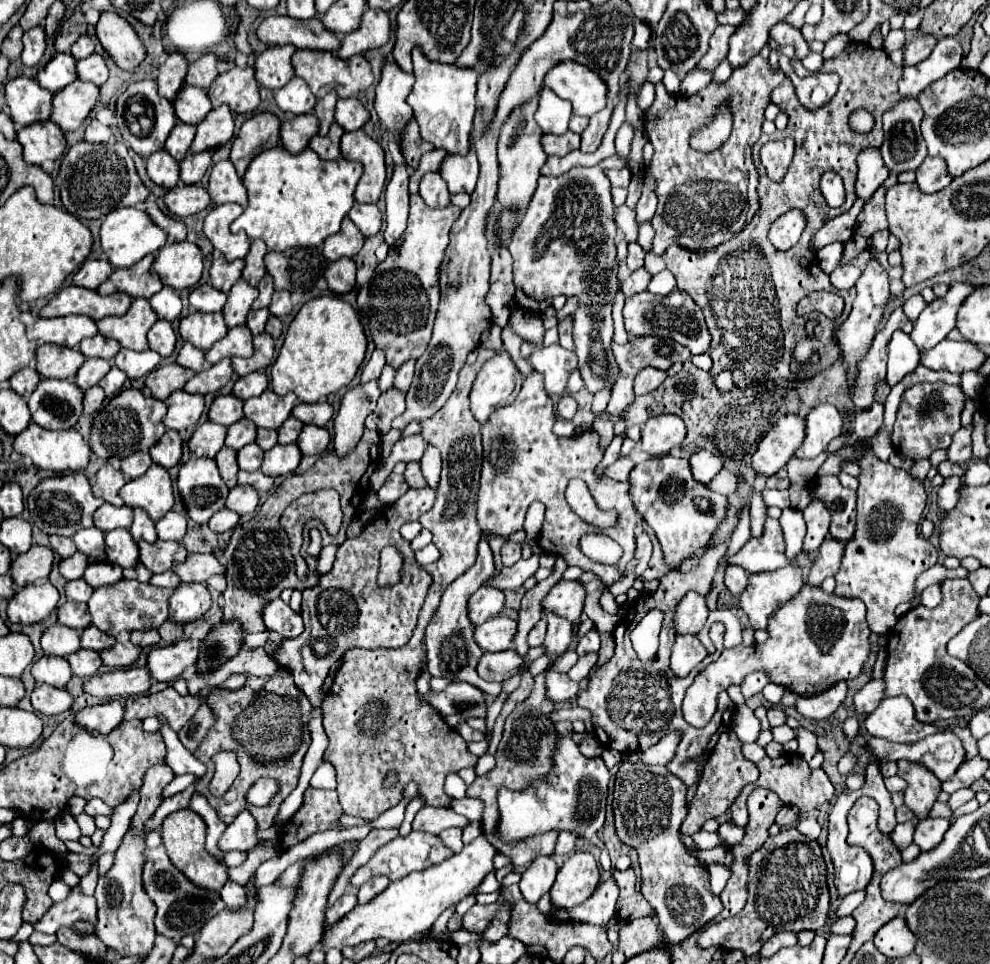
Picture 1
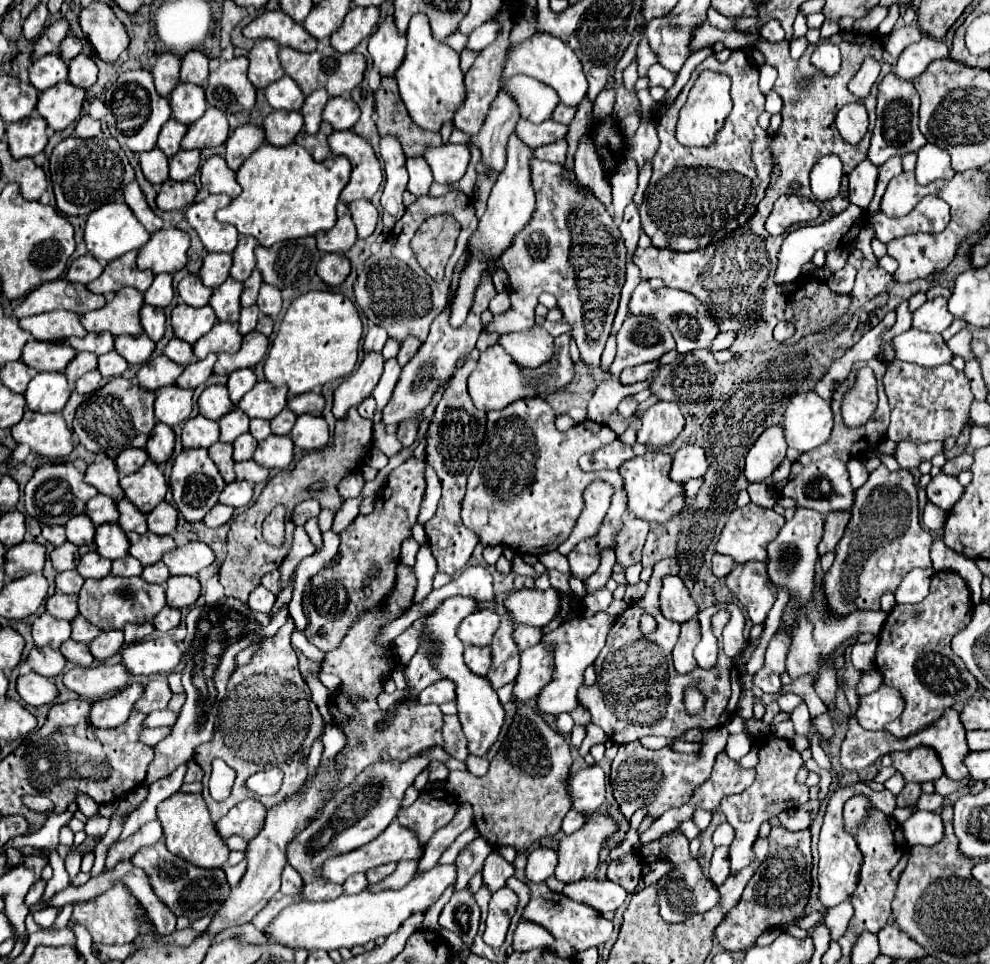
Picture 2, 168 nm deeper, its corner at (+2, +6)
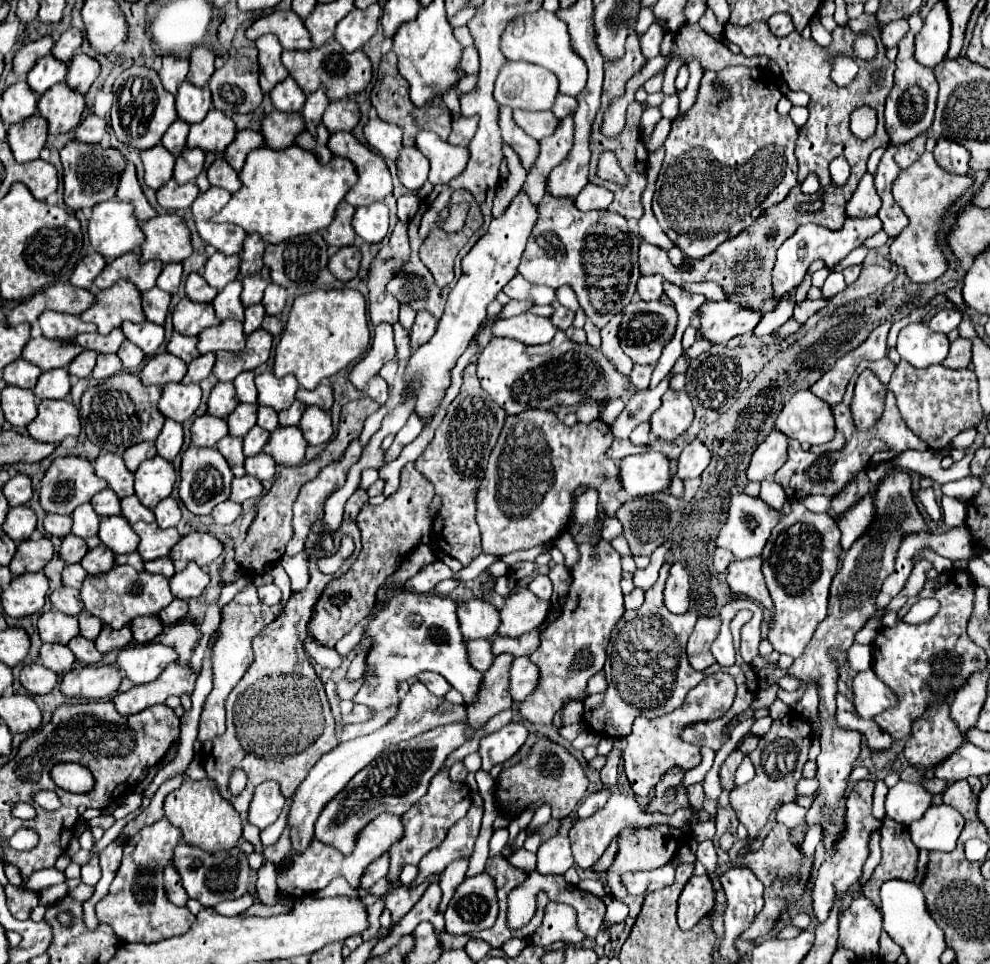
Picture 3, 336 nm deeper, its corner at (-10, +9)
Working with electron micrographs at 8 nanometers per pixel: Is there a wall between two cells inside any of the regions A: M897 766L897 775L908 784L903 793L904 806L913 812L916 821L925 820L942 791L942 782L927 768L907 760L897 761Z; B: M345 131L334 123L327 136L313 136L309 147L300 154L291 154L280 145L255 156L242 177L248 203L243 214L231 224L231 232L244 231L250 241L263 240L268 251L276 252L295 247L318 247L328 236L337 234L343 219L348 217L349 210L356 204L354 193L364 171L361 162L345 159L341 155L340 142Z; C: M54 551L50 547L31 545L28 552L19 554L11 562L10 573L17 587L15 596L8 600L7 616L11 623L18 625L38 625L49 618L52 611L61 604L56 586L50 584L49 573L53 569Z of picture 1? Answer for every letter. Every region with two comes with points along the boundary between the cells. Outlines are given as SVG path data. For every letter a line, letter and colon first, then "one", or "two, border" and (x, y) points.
A: one
B: two, border (308, 148), (324, 159), (341, 157)
C: two, border (47, 581), (30, 583), (17, 589)

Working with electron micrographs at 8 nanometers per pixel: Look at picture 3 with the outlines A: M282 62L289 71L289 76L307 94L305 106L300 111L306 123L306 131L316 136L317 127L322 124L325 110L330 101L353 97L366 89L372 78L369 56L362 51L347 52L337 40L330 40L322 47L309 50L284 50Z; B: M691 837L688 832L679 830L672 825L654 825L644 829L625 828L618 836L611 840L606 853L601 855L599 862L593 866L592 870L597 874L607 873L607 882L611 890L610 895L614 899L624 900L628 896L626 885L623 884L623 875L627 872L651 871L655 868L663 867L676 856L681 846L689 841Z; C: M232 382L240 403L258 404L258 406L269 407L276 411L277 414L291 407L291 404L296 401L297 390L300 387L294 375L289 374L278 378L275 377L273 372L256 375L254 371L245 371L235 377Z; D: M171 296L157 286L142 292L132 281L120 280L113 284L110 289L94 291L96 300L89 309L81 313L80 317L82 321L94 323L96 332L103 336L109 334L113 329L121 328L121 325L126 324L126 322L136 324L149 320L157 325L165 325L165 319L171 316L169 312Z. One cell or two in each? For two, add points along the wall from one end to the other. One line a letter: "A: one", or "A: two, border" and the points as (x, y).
A: two, border (307, 96), (321, 88), (330, 100)
B: two, border (619, 835), (618, 848), (613, 862), (605, 869)
C: two, border (256, 375), (254, 378), (256, 403)
D: two, border (142, 292), (141, 307), (147, 319)

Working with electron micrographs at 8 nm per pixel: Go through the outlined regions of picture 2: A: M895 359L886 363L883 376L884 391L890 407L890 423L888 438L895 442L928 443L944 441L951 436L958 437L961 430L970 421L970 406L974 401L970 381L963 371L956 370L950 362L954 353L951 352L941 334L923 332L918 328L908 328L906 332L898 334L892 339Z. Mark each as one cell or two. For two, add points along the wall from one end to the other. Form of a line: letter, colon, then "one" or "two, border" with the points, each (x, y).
A: two, border (895, 359), (916, 363), (923, 367), (933, 367), (943, 363), (949, 364)

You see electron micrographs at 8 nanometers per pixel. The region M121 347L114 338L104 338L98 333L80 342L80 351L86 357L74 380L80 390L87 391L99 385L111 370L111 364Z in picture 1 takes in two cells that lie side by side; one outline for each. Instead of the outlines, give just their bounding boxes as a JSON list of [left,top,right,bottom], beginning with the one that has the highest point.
[[80,333,121,363],[74,358,112,391]]

